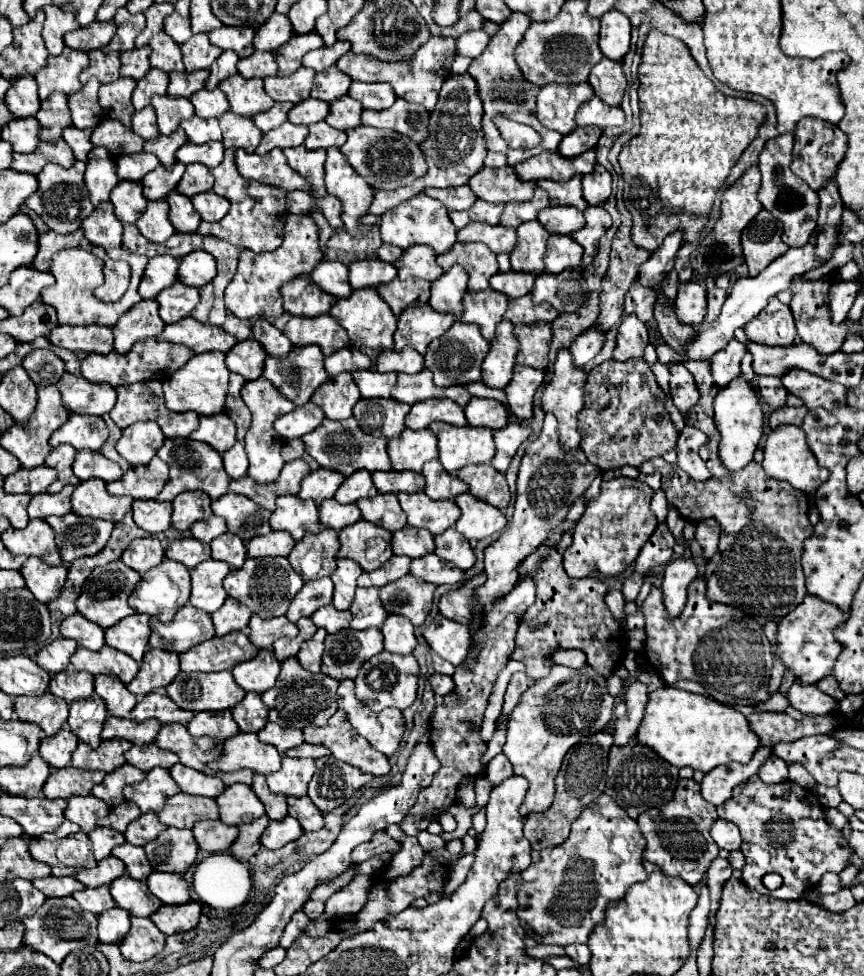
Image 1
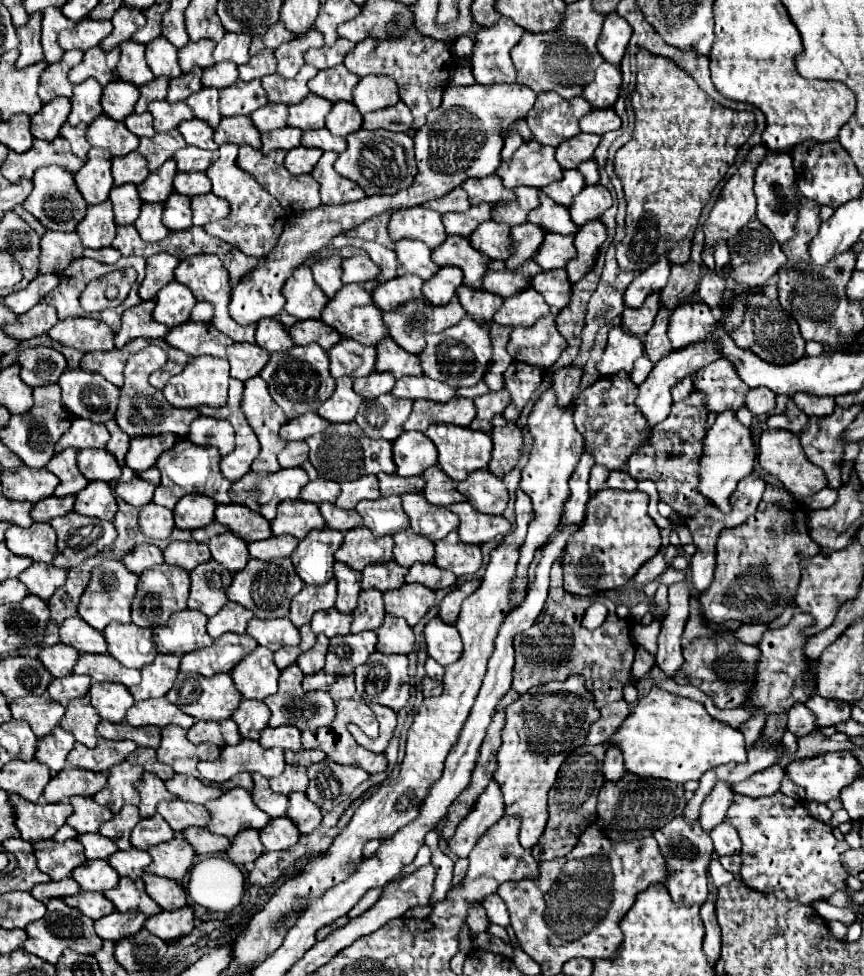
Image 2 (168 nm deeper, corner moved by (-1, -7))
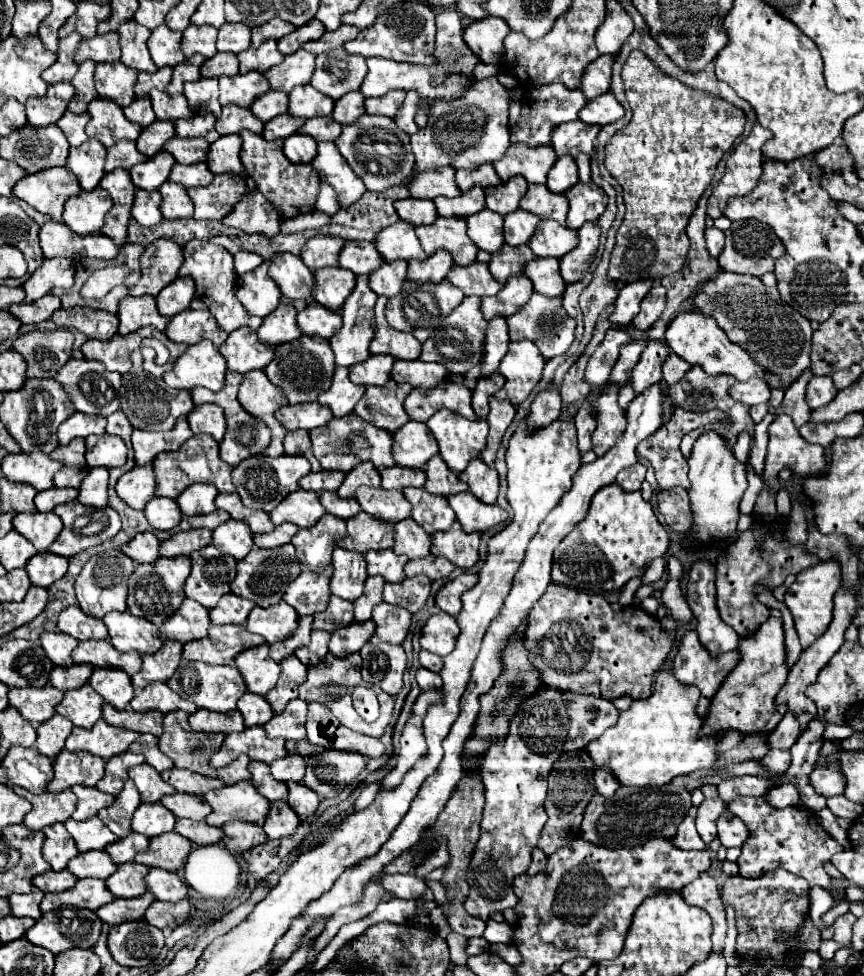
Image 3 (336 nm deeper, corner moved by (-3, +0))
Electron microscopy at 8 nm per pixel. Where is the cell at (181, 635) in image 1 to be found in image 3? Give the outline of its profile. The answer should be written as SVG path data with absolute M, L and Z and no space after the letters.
M185 599L183 605L159 627L161 639L173 639L187 643L193 639L207 637L209 611L193 599Z

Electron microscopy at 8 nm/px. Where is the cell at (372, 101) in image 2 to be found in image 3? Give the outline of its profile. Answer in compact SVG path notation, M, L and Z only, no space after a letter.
M443 9L437 13L437 47L435 47L439 63L435 67L421 67L421 65L405 65L405 63L395 63L387 61L381 57L369 59L367 61L367 77L361 85L361 93L365 97L379 97L395 89L415 89L419 91L421 108L415 115L415 121L419 127L427 125L427 115L429 107L435 99L453 99L463 93L465 87L471 85L473 81L473 67L479 63L479 59L469 51L469 47L463 41L463 27L459 13L455 9Z

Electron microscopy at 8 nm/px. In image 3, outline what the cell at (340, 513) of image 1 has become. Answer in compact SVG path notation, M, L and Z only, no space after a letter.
M323 491L321 495L319 495L319 499L321 499L321 505L325 507L325 511L327 513L331 513L331 515L335 515L335 517L341 517L341 519L351 519L351 517L355 517L359 511L361 511L361 507L359 507L359 503L357 503L357 499L341 499L337 493L333 493L333 491Z

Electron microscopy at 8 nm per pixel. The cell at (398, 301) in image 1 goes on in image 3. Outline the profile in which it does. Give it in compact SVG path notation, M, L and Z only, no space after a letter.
M391 261L381 263L379 269L375 269L369 275L369 285L377 295L393 297L401 291L403 283L407 279L407 263L405 261Z

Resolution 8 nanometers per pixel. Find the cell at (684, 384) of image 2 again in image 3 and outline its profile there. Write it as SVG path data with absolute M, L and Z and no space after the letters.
M671 355L665 365L663 365L663 381L667 387L675 385L679 379L685 377L685 373L691 369L691 365L687 365L687 361L683 361L677 355Z

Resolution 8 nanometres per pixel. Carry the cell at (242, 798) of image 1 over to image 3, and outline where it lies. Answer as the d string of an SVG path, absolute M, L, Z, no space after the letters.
M237 781L235 785L207 791L205 801L213 807L205 819L213 827L223 827L227 821L249 821L263 825L269 813L269 801L255 791L251 781Z

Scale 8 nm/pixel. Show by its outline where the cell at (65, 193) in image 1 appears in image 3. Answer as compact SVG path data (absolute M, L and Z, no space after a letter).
M67 167L27 175L13 187L13 195L17 199L23 199L39 213L49 215L53 221L63 221L61 215L65 201L79 193L79 181Z

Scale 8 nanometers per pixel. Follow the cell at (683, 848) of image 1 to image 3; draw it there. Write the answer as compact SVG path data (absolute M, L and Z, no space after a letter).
M701 873L699 879L695 879L691 885L685 885L681 891L681 897L695 907L701 907L709 913L713 919L713 953L723 953L725 947L725 935L727 935L727 921L725 921L725 907L719 897L719 887L713 877L707 873Z

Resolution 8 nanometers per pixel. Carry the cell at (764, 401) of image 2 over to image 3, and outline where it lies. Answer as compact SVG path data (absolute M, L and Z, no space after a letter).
M749 379L745 383L735 383L729 389L731 397L737 401L743 401L747 405L759 405L759 403L767 403L771 397L771 389L763 379Z

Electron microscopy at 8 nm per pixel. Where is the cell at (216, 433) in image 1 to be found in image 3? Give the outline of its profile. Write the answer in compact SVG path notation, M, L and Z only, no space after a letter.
M219 405L195 407L193 413L189 413L187 421L195 435L209 433L215 437L217 443L221 443L225 437L225 415L223 409L219 409Z

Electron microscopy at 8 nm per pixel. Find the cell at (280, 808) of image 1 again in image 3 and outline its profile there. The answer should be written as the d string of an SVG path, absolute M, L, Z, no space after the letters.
M251 761L251 763L249 763L249 771L251 771L251 775L253 775L253 779L251 779L253 787L255 787L265 799L269 799L271 803L273 803L273 801L287 799L287 785L281 783L281 781L275 781L275 779L271 777L267 763Z

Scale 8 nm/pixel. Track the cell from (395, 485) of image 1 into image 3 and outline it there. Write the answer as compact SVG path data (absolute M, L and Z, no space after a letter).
M399 465L379 469L385 489L405 489L405 487L423 487L425 473L423 469L403 469Z

